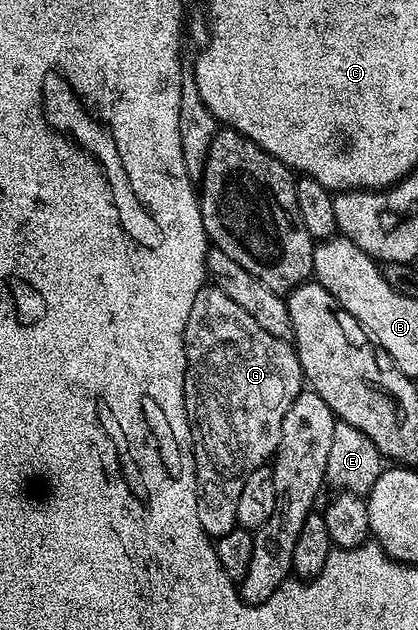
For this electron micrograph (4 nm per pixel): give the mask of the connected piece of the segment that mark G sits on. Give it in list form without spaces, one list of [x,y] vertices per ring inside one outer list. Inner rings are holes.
[[[204,286],[197,298],[193,298],[193,310],[189,310],[183,344],[187,348],[183,396],[187,399],[187,418],[191,422],[195,453],[197,518],[201,518],[207,536],[218,538],[237,526],[237,498],[241,498],[245,478],[272,459],[279,444],[283,415],[304,383],[303,371],[294,347],[287,340],[278,340],[269,334],[269,330],[261,330],[254,318],[233,302],[233,298],[214,286]]]

